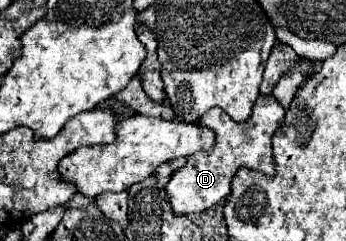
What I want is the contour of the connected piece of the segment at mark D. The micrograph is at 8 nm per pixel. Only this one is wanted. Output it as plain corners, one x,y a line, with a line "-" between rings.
260,96
254,104
252,116
246,122
234,122
226,112
220,108
212,108
206,112
204,118
198,122
200,126
210,126
216,142
210,152
196,152
188,156
188,162
184,168
176,170
172,180
166,186
168,202
172,206
172,212
178,216
186,216
192,212
204,212
212,208
216,202
224,200
230,194
230,176
238,168
250,168
260,170
266,176
274,176
274,160
272,160
272,136
274,132
284,124
284,108
278,106
278,100
272,96

